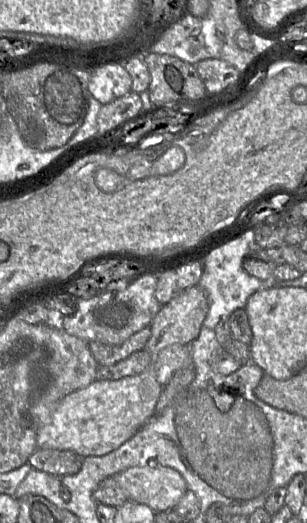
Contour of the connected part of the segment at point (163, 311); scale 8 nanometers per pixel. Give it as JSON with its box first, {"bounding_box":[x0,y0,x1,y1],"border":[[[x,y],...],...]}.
{"bounding_box":[144,285,208,356],"border":[[[199,285],[182,290],[178,296],[163,305],[154,317],[150,325],[151,336],[144,349],[155,356],[162,349],[173,344],[189,345],[199,336],[208,311],[207,295]]]}

